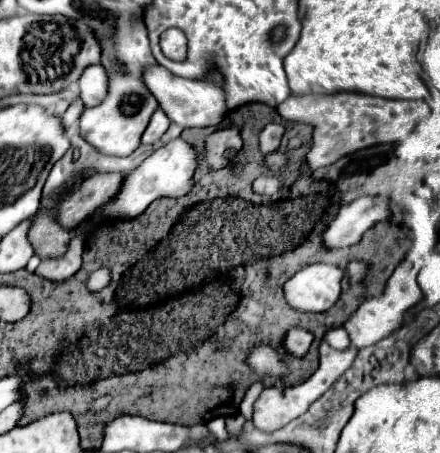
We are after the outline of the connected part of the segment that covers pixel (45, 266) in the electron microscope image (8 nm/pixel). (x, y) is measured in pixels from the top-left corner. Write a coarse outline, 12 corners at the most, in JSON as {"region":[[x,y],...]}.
{"region":[[73,239],[63,259],[41,261],[37,275],[67,281],[81,269],[83,239]]}

